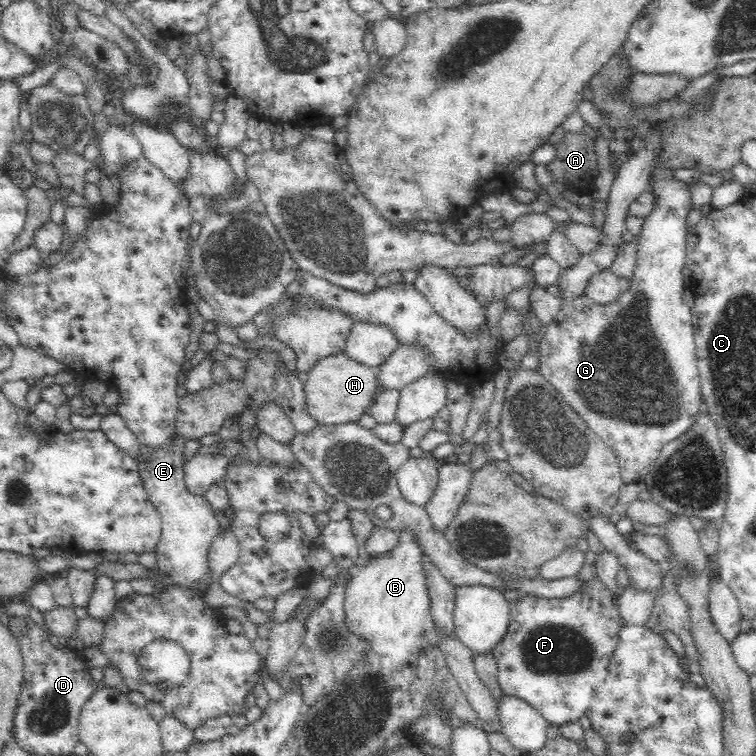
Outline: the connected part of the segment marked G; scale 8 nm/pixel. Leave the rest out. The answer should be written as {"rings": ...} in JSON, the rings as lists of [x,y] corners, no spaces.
{"rings":[[[658,143],[657,147],[651,150],[651,166],[647,180],[648,190],[646,192],[650,193],[650,197],[652,197],[652,206],[642,217],[642,226],[640,226],[640,232],[637,234],[636,248],[639,257],[631,278],[630,288],[626,292],[622,292],[616,302],[608,305],[595,303],[586,294],[572,299],[563,299],[558,312],[548,322],[546,334],[542,338],[540,350],[537,353],[537,369],[539,373],[544,375],[548,382],[560,390],[568,405],[584,420],[584,423],[589,428],[592,428],[613,449],[624,485],[640,482],[653,469],[655,461],[659,458],[664,446],[687,434],[698,424],[699,419],[706,414],[704,412],[703,391],[698,370],[692,309],[684,301],[684,287],[688,284],[684,282],[684,274],[682,274],[682,270],[684,270],[687,262],[688,214],[693,209],[692,194],[690,192],[691,185],[686,184],[682,178],[678,178],[676,176],[676,168],[670,166],[668,162],[662,162],[662,156],[664,156],[664,150],[662,150],[661,143]]]}

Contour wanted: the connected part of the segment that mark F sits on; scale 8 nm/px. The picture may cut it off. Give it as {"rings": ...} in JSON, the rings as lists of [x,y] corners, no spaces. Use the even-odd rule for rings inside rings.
{"rings":[[[596,575],[581,580],[573,591],[561,597],[514,596],[514,600],[509,602],[508,632],[492,652],[496,665],[495,681],[504,696],[527,702],[552,726],[564,726],[586,715],[592,696],[608,677],[610,662],[618,646],[621,626],[616,595]]]}

